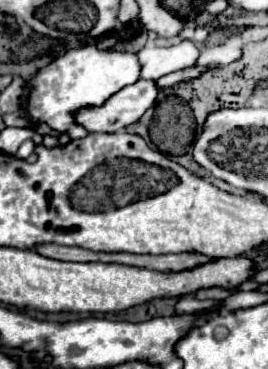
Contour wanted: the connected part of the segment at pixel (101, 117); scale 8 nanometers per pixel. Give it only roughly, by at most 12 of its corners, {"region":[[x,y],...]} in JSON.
{"region":[[139,79],[103,105],[73,113],[87,131],[115,133],[153,107],[155,81]]}

